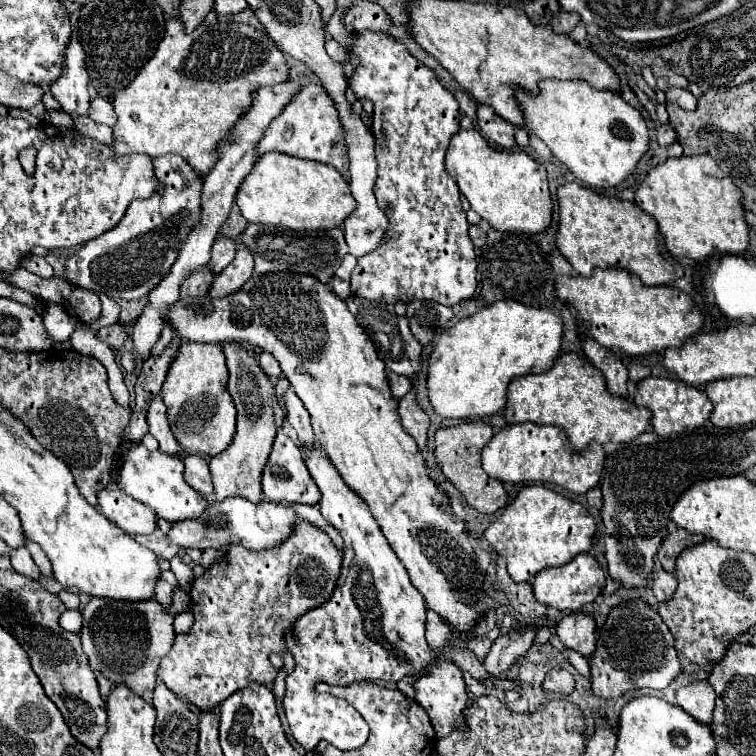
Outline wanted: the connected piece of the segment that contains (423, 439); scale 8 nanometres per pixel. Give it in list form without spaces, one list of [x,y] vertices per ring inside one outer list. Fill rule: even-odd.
[[[413,392],[405,394],[399,400],[399,414],[403,428],[417,440],[419,448],[427,444],[427,430],[429,430],[429,416],[423,412],[423,408],[417,404],[417,398]]]

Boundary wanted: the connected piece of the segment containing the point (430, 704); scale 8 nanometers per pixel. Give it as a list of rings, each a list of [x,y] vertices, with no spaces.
[[[435,658],[433,664],[427,668],[427,672],[423,672],[423,676],[415,682],[415,690],[417,696],[415,700],[425,708],[425,712],[431,718],[431,724],[437,732],[437,738],[445,738],[445,734],[451,734],[453,730],[467,730],[467,722],[465,722],[465,708],[469,706],[469,696],[467,696],[467,686],[463,680],[463,674],[457,666],[453,666],[453,662],[445,660],[445,658]]]

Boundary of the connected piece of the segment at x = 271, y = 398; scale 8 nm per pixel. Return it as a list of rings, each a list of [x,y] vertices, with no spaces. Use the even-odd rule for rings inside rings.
[[[223,342],[223,352],[231,374],[227,388],[237,406],[237,434],[225,452],[209,460],[209,468],[215,484],[215,498],[221,500],[229,496],[243,496],[249,498],[251,502],[259,502],[263,498],[261,472],[269,458],[275,434],[285,420],[285,410],[275,396],[275,386],[259,366],[255,354],[251,354],[237,342]]]

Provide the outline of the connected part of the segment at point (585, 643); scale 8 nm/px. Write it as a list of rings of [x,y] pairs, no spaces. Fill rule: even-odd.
[[[571,612],[561,618],[557,624],[557,636],[559,640],[579,652],[581,656],[591,656],[595,652],[595,640],[597,640],[597,624],[593,616],[583,612]]]

